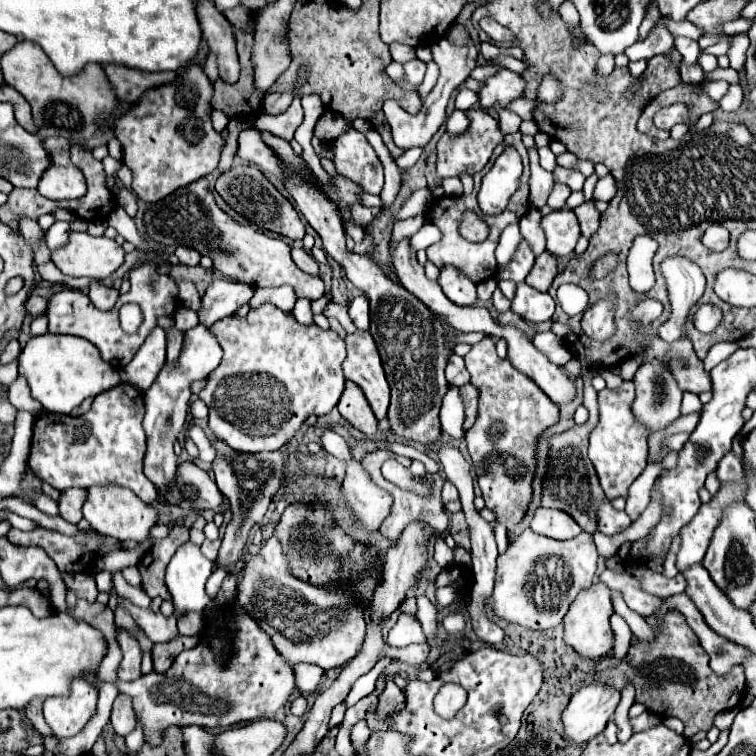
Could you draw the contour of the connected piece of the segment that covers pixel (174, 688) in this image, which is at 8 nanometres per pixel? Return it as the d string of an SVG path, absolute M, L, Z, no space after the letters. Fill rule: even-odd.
M83 599L77 601L71 615L95 625L107 639L107 655L101 661L97 673L99 681L109 681L119 689L119 693L131 697L133 709L143 727L143 739L151 747L161 743L165 729L171 725L197 725L213 729L253 721L259 717L273 717L275 711L285 707L289 697L295 693L297 685L293 667L279 659L279 653L275 651L269 635L259 629L259 625L237 605L237 601L223 607L223 613L231 645L225 643L223 631L217 633L217 629L211 627L195 649L183 651L175 659L169 671L151 671L147 675L147 683L129 683L117 679L117 667L123 653L117 643L113 611L101 603L87 603ZM225 655L229 655L229 663L225 663Z

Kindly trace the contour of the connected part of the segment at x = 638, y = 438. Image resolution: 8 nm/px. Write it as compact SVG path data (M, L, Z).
M625 381L621 389L599 391L599 423L589 437L589 459L599 475L601 487L609 499L627 497L631 483L647 467L647 427L637 421L631 411L635 399L633 381Z

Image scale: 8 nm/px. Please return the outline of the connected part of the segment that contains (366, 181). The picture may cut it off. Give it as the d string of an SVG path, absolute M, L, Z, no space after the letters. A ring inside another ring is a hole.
M351 127L333 141L333 163L339 175L357 183L363 191L381 193L383 165L365 135L357 129Z

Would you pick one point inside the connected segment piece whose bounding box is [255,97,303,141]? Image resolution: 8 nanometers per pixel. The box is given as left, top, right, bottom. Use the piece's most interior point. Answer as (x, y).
(285, 124)

